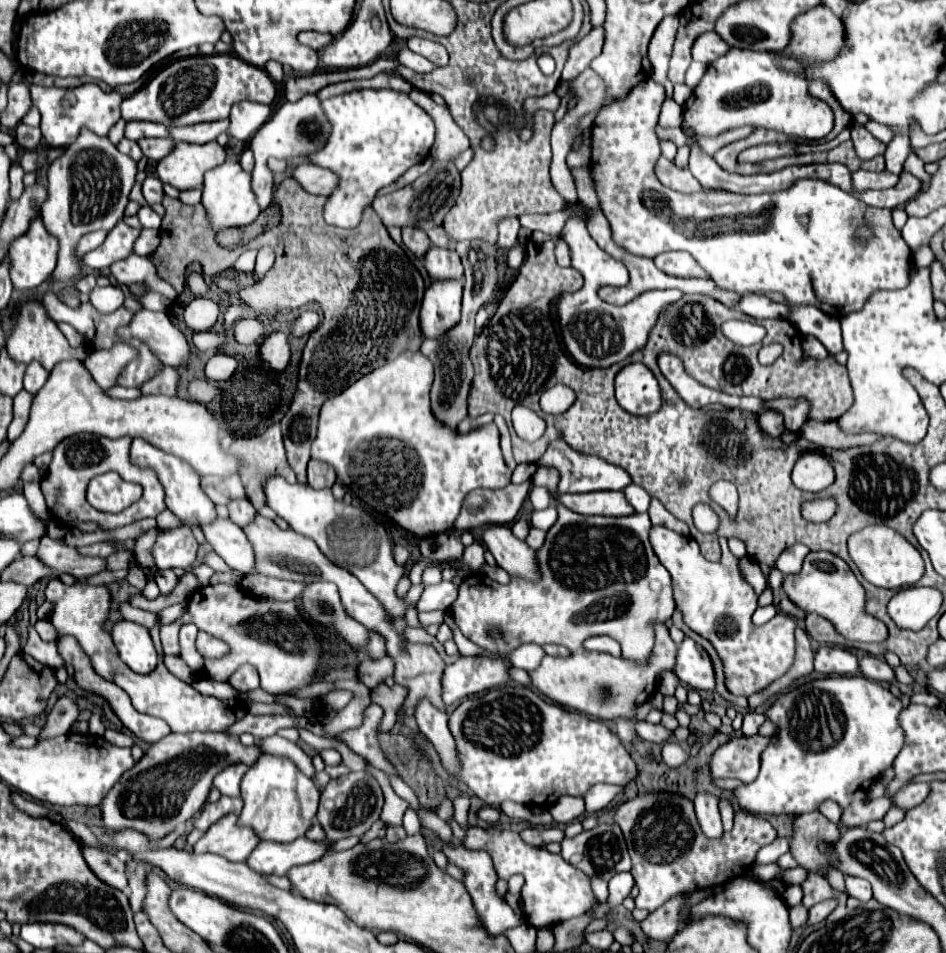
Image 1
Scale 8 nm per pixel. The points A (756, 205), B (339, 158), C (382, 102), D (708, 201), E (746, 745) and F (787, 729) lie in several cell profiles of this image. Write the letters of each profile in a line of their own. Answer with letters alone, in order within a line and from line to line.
A D
B C
E
F

